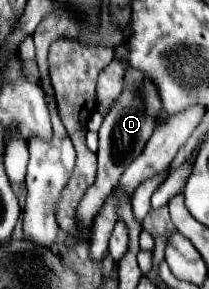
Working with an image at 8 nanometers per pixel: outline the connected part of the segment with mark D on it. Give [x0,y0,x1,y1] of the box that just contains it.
[78,64,162,224]

